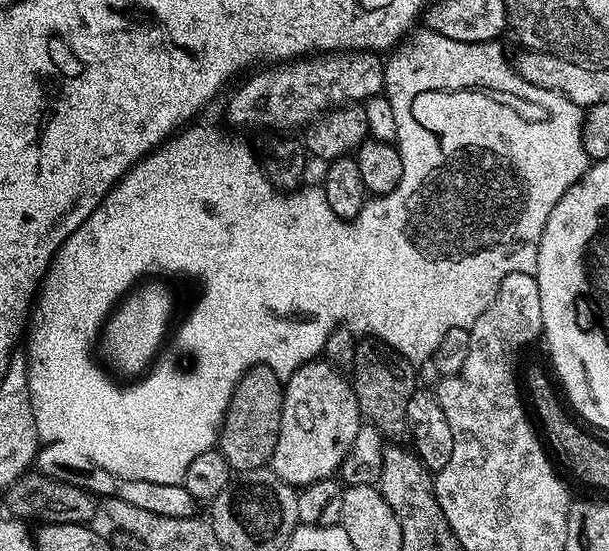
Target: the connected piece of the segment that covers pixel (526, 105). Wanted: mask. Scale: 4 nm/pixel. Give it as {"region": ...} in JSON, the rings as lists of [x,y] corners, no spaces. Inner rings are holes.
{"region":[[[420,28],[411,35],[407,45],[395,47],[390,56],[392,59],[384,62],[384,85],[390,108],[394,108],[394,120],[398,120],[396,142],[406,155],[402,176],[394,192],[366,201],[356,218],[350,220],[334,214],[319,185],[305,185],[291,192],[277,190],[264,174],[261,159],[252,155],[251,148],[246,143],[231,138],[227,129],[219,130],[216,126],[189,125],[169,138],[164,145],[157,146],[141,162],[131,166],[127,174],[113,186],[98,209],[60,245],[60,251],[52,258],[52,264],[40,284],[38,297],[34,302],[26,353],[30,376],[30,404],[34,404],[34,424],[38,424],[41,443],[74,444],[78,452],[94,460],[98,468],[106,468],[106,472],[114,472],[114,476],[122,476],[126,480],[181,484],[190,463],[197,456],[202,456],[202,452],[217,445],[230,396],[240,377],[251,366],[269,366],[281,376],[293,374],[298,368],[323,355],[330,332],[334,332],[341,324],[357,336],[371,336],[378,342],[385,342],[389,348],[397,350],[413,364],[421,364],[420,362],[424,361],[427,363],[442,344],[446,332],[452,328],[470,328],[474,320],[478,320],[478,316],[482,316],[482,312],[490,308],[502,280],[506,280],[510,272],[535,274],[542,232],[546,228],[546,220],[550,220],[550,212],[554,212],[554,204],[562,200],[565,192],[588,171],[590,165],[588,153],[582,144],[585,111],[578,104],[574,104],[574,100],[566,100],[566,96],[558,92],[550,92],[546,88],[530,84],[530,80],[526,80],[517,72],[500,45],[499,41],[450,40],[438,32]],[[164,274],[189,274],[194,281],[200,282],[200,295],[197,296],[192,311],[185,316],[184,323],[175,327],[170,345],[155,359],[151,369],[143,376],[129,381],[132,382],[129,386],[119,386],[115,382],[117,379],[103,365],[100,367],[96,363],[96,358],[92,355],[92,345],[95,342],[97,345],[108,315],[115,310],[116,303],[129,290],[145,280],[168,276]]]}

